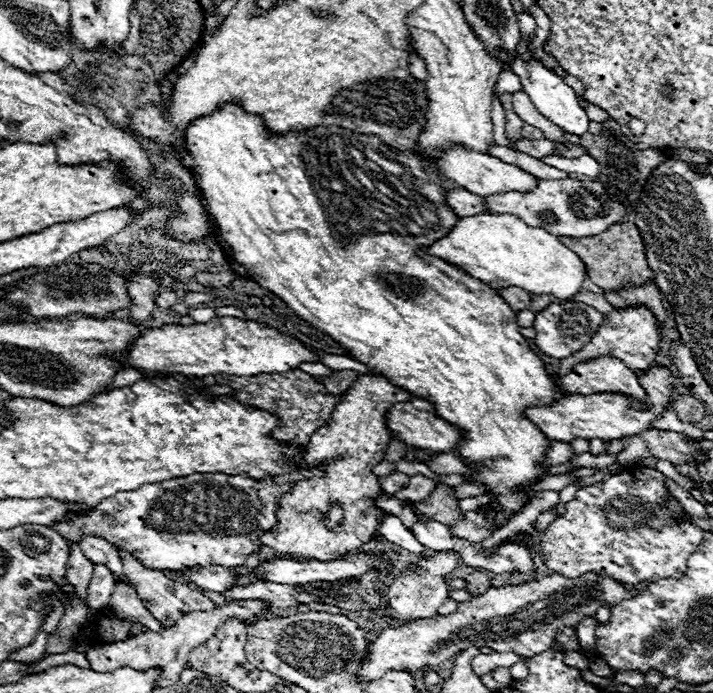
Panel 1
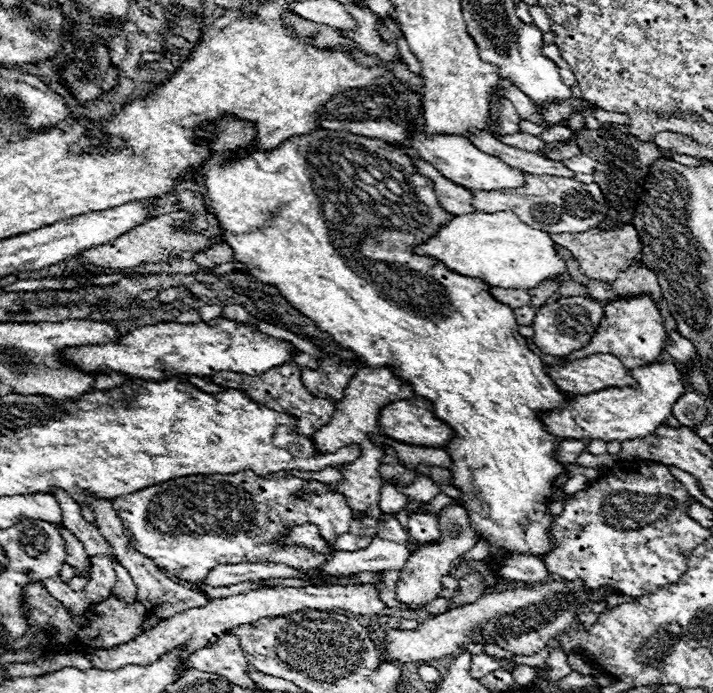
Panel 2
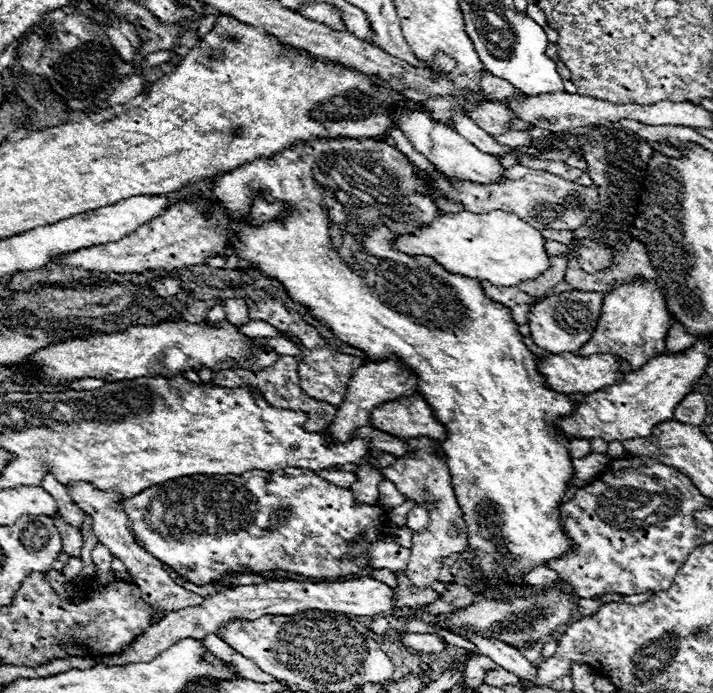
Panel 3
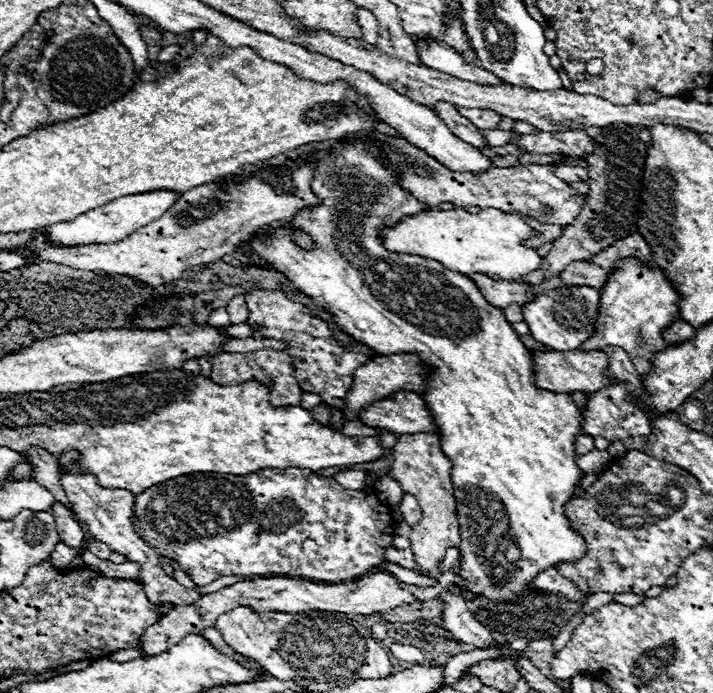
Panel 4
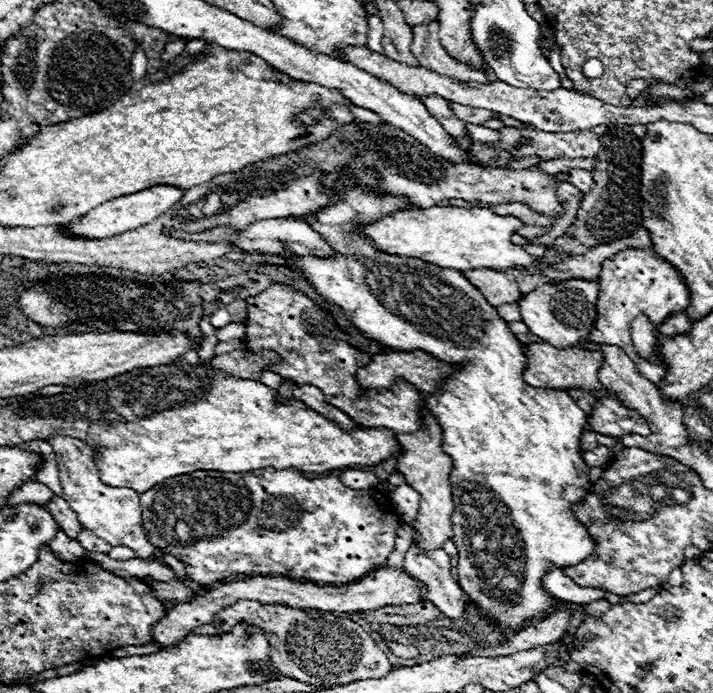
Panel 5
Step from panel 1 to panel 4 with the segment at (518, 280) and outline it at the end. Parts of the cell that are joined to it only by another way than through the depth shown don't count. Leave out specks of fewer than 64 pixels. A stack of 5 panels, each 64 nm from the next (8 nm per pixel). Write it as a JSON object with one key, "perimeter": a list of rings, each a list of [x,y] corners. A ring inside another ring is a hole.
{"perimeter":[[[462,208],[456,210],[428,210],[416,216],[410,216],[398,222],[392,228],[386,228],[384,234],[386,250],[404,252],[412,256],[438,260],[444,268],[470,274],[486,274],[494,280],[516,282],[522,276],[538,270],[542,264],[542,256],[538,256],[536,248],[528,248],[522,242],[532,238],[532,226],[526,224],[520,216],[508,214],[496,208],[482,210],[478,214],[470,214]]]}

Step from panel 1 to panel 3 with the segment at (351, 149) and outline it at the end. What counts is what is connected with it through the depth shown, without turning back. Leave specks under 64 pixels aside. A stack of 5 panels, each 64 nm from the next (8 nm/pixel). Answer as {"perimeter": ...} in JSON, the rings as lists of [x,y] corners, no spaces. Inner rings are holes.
{"perimeter":[[[338,136],[338,138],[318,138],[318,140],[306,140],[300,142],[296,146],[284,148],[282,152],[270,156],[270,158],[260,158],[260,160],[252,160],[246,162],[230,172],[218,174],[212,178],[212,194],[214,198],[228,210],[228,214],[232,216],[232,220],[236,222],[236,230],[234,230],[234,238],[232,238],[232,248],[234,254],[250,264],[256,264],[256,270],[260,270],[264,276],[278,280],[288,296],[306,306],[308,312],[320,320],[322,326],[330,328],[334,332],[334,336],[358,350],[362,350],[368,360],[374,362],[384,362],[388,358],[398,358],[406,368],[410,368],[420,380],[418,380],[418,394],[426,396],[428,406],[434,412],[434,418],[438,422],[442,422],[448,430],[448,438],[442,442],[442,450],[448,456],[448,470],[452,476],[452,488],[456,492],[456,500],[464,512],[464,522],[468,528],[468,550],[476,552],[476,558],[472,562],[474,572],[470,574],[474,580],[484,580],[484,586],[488,590],[502,590],[502,586],[514,582],[508,576],[520,576],[528,570],[532,570],[538,564],[546,564],[552,558],[558,558],[566,552],[572,550],[568,536],[562,532],[560,526],[560,500],[564,496],[566,482],[568,478],[574,474],[572,470],[572,460],[568,458],[568,442],[570,438],[566,434],[562,434],[560,430],[556,430],[554,422],[562,416],[568,416],[574,412],[574,402],[570,400],[568,394],[554,394],[554,390],[550,390],[546,386],[546,378],[542,378],[542,374],[538,372],[538,356],[532,354],[520,332],[518,332],[518,324],[512,320],[512,314],[508,308],[504,308],[502,304],[496,304],[494,300],[490,300],[482,286],[480,280],[474,278],[466,278],[460,274],[452,274],[448,270],[444,270],[434,258],[430,256],[408,256],[400,250],[394,250],[394,240],[400,234],[412,234],[414,230],[418,230],[420,226],[430,224],[436,216],[440,216],[440,208],[436,206],[436,202],[432,200],[432,196],[428,196],[426,192],[426,184],[416,176],[412,164],[408,162],[408,158],[396,150],[394,146],[376,140],[376,138],[346,138],[346,136]],[[256,192],[262,192],[264,198],[268,202],[286,202],[288,214],[278,220],[278,222],[264,222],[264,224],[248,224],[242,218],[250,212],[252,206],[252,196]]]}

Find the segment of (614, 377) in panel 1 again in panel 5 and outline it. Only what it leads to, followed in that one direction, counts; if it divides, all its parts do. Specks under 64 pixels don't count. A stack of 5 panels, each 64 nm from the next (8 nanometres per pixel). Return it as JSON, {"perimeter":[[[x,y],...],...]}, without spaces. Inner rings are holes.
{"perimeter":[[[528,344],[526,346],[528,366],[524,370],[524,380],[534,388],[554,388],[554,390],[588,390],[596,392],[602,390],[602,382],[598,380],[598,370],[604,364],[604,356],[600,352],[582,350],[582,348],[568,348],[568,350],[554,350],[554,346],[542,344]]]}

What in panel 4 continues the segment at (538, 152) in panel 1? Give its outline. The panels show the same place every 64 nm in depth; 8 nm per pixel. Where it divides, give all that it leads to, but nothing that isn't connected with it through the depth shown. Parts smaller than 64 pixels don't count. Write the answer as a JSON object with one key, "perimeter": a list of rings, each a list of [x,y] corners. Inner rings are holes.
{"perimeter":[[[484,130],[482,136],[488,140],[490,146],[506,146],[518,140],[516,132],[504,132],[504,130]]]}

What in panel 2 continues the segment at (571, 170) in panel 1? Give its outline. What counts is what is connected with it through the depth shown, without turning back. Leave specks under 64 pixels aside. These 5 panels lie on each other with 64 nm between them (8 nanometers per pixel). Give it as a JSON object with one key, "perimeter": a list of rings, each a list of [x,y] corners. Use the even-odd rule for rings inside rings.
{"perimeter":[[[580,154],[580,156],[574,156],[574,158],[568,158],[568,160],[560,160],[568,170],[572,172],[582,172],[582,174],[592,174],[592,168],[594,168],[594,160]]]}

